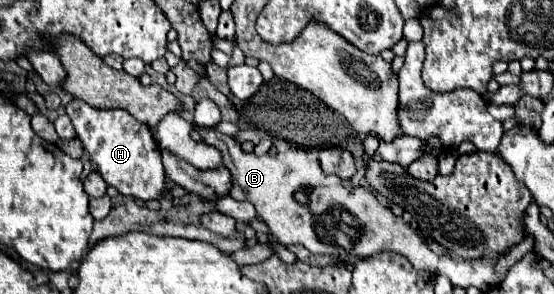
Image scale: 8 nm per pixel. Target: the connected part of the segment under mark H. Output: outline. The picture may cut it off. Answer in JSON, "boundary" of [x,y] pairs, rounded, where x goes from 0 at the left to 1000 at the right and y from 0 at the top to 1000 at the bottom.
{"boundary":[[[144,333],[119,354],[119,388],[130,408],[152,510],[162,524],[162,544],[173,558],[177,592],[195,619],[195,633],[206,633],[217,660],[249,673],[256,687],[285,680],[292,667],[300,619],[292,524],[274,442],[264,422],[249,415],[224,374],[177,374]]]}

